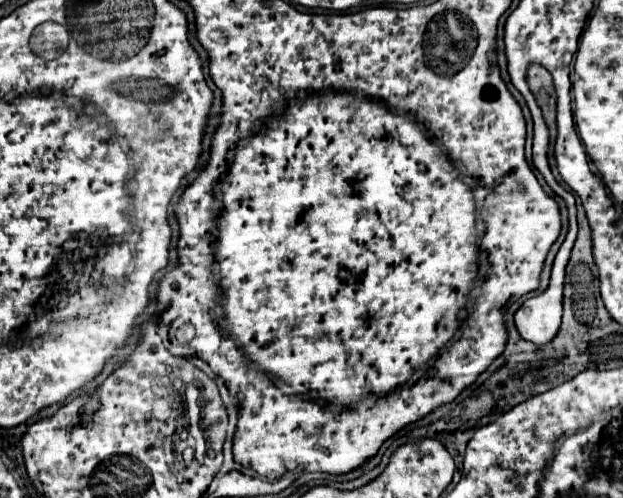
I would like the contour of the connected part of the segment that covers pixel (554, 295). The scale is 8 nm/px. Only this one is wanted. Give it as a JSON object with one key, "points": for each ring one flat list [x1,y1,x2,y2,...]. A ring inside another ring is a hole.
{"points":[[570,231,570,235,564,239,560,251,556,253,556,259,554,259,554,265,552,265,552,273,550,273,548,289,542,291,538,297,530,297,528,301,524,301,524,303,520,305,520,309,514,313,514,323,516,323,516,329,518,329,520,337,526,339,526,341,532,341,534,345,544,345,544,343,552,341,552,337,556,337,556,333,558,333,558,329,560,329,560,319,562,319,562,285,564,285,564,267,566,267,568,257,570,257,572,243,574,243,574,233]]}

